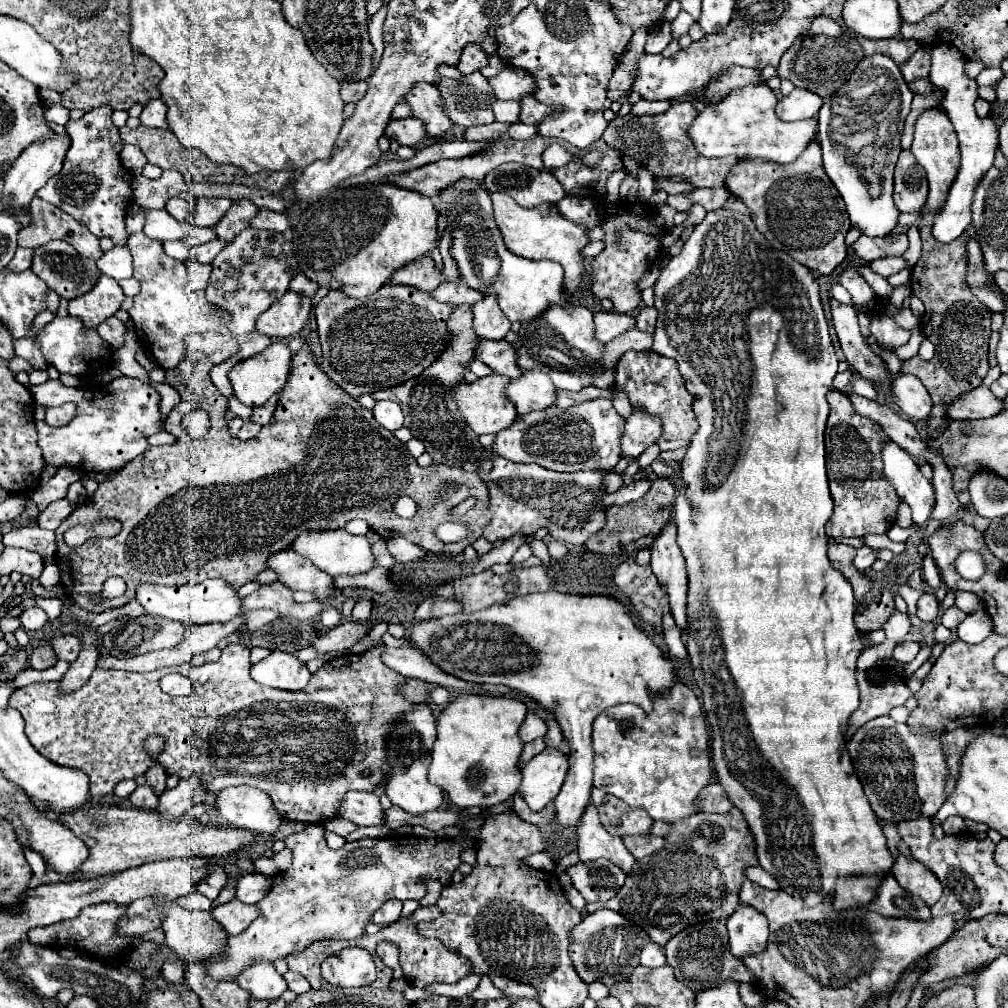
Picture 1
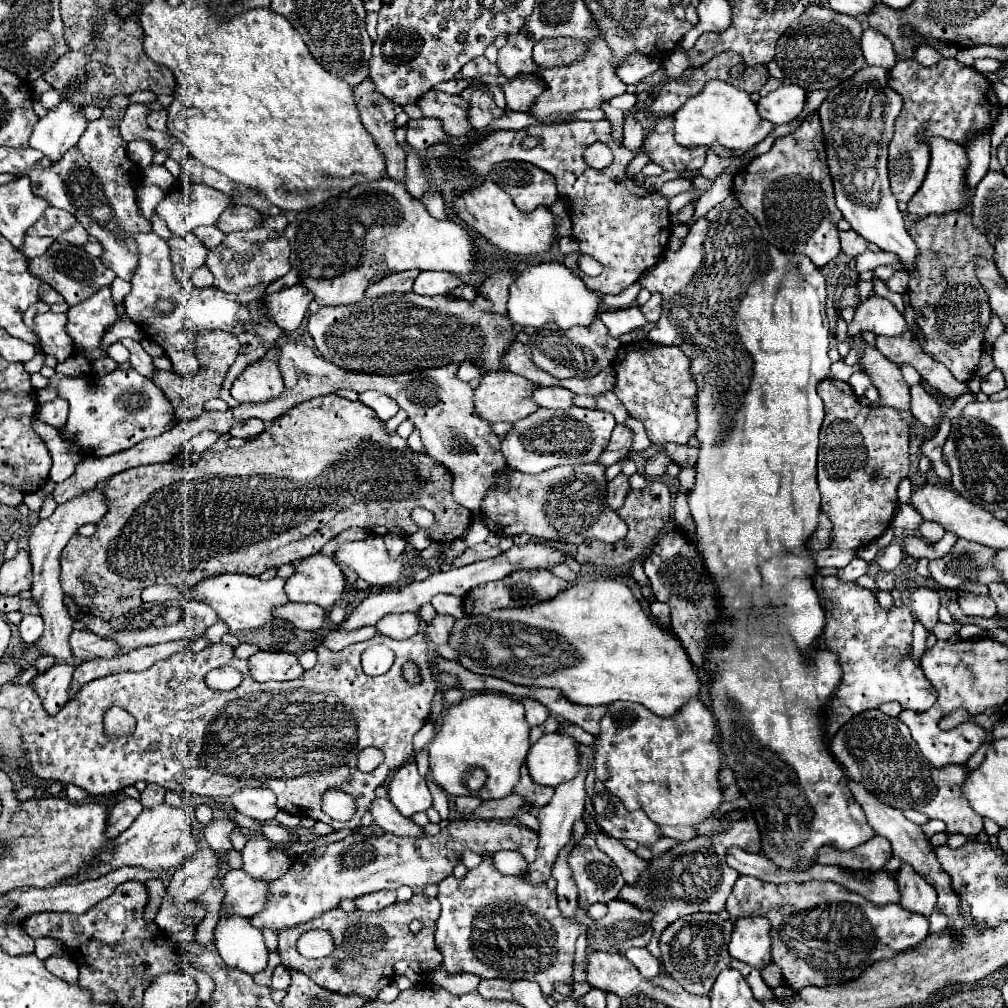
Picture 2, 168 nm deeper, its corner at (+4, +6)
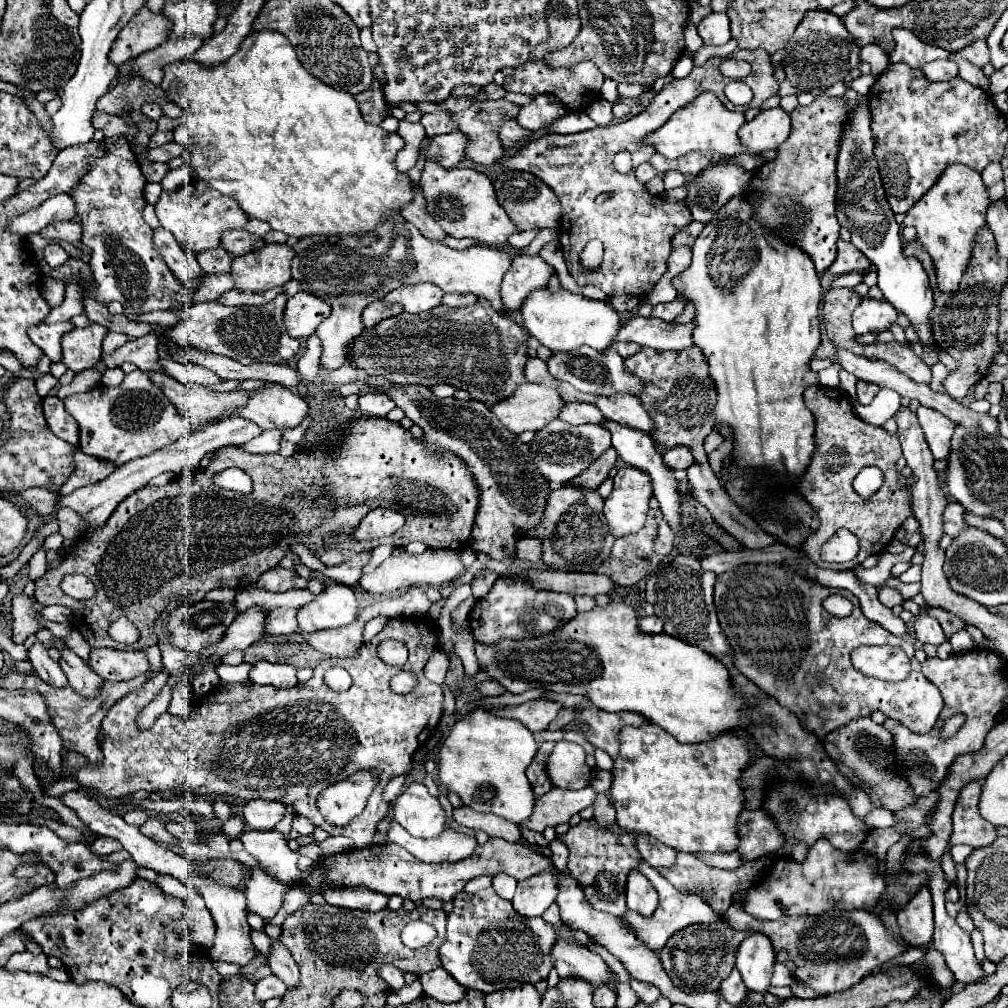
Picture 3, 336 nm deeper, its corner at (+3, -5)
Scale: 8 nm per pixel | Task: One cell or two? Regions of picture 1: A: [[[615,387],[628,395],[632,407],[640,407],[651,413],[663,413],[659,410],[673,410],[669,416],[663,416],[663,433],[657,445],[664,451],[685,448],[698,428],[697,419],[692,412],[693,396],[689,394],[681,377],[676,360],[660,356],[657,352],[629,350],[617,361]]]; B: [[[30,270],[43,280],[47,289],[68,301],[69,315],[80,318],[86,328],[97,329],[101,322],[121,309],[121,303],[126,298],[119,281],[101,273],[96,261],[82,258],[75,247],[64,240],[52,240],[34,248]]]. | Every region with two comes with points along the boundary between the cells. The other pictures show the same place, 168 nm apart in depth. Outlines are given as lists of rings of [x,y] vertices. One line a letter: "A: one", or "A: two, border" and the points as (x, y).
A: one
B: two, border (101, 273), (89, 289), (68, 301)

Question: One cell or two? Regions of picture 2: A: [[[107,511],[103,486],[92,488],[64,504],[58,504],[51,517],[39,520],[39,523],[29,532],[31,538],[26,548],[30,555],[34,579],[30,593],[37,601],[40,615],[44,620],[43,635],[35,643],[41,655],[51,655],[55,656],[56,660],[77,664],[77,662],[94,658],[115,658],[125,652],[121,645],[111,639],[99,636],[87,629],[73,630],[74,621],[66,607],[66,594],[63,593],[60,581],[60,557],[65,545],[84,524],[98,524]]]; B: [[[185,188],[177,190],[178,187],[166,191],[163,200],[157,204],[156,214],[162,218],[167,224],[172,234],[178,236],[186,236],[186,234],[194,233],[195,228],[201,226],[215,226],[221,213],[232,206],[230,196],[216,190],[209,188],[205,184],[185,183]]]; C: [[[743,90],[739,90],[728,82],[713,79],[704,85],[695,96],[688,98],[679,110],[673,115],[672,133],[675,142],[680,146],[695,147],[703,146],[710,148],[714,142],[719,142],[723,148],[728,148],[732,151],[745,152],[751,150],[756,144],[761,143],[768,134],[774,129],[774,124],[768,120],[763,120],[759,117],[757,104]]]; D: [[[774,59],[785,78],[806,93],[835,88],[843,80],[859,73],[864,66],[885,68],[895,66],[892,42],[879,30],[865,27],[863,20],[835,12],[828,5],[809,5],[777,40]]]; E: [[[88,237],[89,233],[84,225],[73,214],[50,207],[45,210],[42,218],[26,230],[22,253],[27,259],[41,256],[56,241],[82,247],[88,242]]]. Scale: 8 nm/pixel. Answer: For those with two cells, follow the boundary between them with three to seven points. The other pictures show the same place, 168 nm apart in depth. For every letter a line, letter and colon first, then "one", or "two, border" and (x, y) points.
A: two, border (73, 630), (69, 635), (68, 642), (72, 655), (77, 661)
B: one
C: one
D: two, border (865, 27), (860, 37), (860, 49), (866, 64)
E: two, border (26, 235), (49, 236), (55, 241)

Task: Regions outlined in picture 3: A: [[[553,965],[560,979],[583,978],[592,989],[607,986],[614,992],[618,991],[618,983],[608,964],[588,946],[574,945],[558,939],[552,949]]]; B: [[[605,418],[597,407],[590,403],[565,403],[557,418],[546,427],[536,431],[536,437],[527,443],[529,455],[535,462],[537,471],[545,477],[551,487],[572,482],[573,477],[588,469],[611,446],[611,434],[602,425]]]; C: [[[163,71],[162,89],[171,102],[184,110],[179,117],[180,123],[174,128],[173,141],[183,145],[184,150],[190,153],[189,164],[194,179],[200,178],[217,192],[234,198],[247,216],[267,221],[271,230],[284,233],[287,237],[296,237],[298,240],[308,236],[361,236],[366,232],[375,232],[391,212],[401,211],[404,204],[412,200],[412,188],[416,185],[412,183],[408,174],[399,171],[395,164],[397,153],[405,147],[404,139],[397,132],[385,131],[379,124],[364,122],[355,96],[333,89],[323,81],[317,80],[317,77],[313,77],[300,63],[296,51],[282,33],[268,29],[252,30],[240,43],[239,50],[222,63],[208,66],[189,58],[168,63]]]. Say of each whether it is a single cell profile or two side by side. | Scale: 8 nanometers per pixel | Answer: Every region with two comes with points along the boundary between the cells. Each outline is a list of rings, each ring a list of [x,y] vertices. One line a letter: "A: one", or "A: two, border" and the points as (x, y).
A: one
B: two, border (557, 418), (559, 417), (574, 425), (583, 423), (601, 424)
C: one

